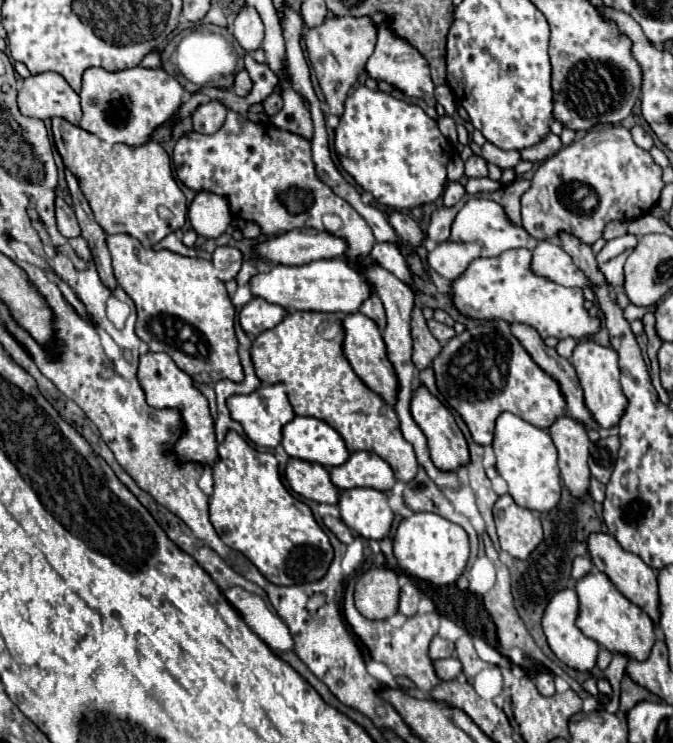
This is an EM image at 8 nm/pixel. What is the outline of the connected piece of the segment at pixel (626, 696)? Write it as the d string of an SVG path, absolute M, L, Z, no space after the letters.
M623 676L621 680L621 710L627 712L631 710L631 706L635 706L637 702L643 702L643 700L655 700L655 696L645 690L643 686L635 684L629 676Z

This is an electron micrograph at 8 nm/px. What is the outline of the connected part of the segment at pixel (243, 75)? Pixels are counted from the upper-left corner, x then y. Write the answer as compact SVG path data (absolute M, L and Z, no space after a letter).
M239 70L235 74L235 84L233 84L233 92L237 96L247 96L251 92L251 78L247 74L247 70Z

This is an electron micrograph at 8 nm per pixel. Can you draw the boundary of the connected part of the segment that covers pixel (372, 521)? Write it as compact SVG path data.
M351 488L343 490L339 496L341 520L361 534L363 538L381 540L387 536L393 512L387 506L387 496L373 488Z

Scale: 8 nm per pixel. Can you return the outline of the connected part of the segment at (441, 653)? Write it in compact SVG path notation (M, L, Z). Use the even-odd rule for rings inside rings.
M435 636L435 638L431 640L431 644L429 644L429 656L431 656L433 660L449 658L449 656L453 656L453 650L455 650L453 642L443 640L443 638L439 638L439 636Z

